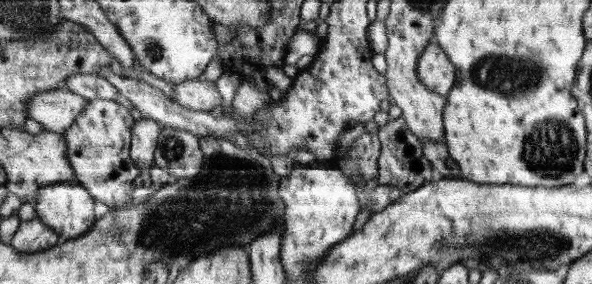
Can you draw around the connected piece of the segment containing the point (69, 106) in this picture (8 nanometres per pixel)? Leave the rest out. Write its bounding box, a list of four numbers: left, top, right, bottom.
[27,90,89,136]

